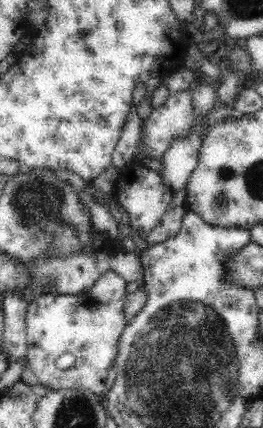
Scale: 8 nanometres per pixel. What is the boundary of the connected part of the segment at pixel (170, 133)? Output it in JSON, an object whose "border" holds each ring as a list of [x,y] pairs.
{"border":[[[192,88],[181,91],[181,93],[171,93],[167,99],[167,102],[161,107],[152,110],[151,117],[145,125],[145,135],[141,138],[142,146],[144,151],[148,153],[148,157],[157,159],[162,157],[162,155],[167,151],[167,148],[175,141],[185,139],[189,135],[196,133],[198,137],[207,137],[207,133],[211,131],[214,125],[227,121],[228,119],[233,119],[233,110],[234,108],[229,105],[219,105],[216,104],[208,115],[197,116],[194,113],[193,104],[192,104]]]}

